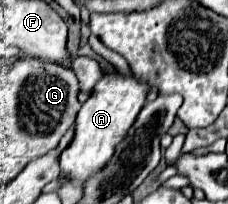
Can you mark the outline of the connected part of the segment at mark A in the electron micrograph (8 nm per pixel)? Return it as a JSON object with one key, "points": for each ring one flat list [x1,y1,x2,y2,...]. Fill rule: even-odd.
{"points":[[106,73,104,79,94,87,88,101,82,105,76,117,74,125,74,137,70,145,60,153,58,165,60,165,60,177,66,177,68,181,86,183,86,179,92,177,92,173,98,173,110,157,114,157,116,145,126,137,130,125,134,125,140,109,144,107,148,87,140,83,138,79,124,77,124,75,110,75]]}

